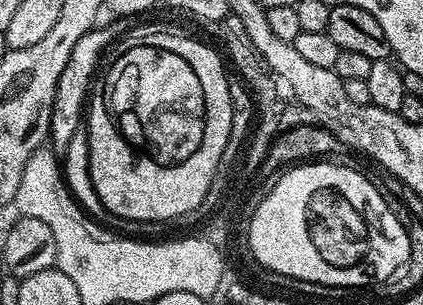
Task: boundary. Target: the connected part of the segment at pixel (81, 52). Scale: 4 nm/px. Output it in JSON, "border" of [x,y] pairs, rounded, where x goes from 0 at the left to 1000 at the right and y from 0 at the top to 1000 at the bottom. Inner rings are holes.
{"border":[[[267,59],[251,85],[246,79],[222,85],[220,95],[203,105],[196,131],[187,131],[187,144],[177,144],[177,157],[168,170],[168,197],[158,197],[158,223],[149,223],[149,249],[139,249],[139,275],[130,289],[130,328],[111,456],[128,505],[149,511],[182,426],[194,423],[196,377],[206,361],[206,325],[213,318],[225,246],[241,213],[243,180],[270,141],[293,128],[307,108],[305,85],[310,85],[307,62]]]}

